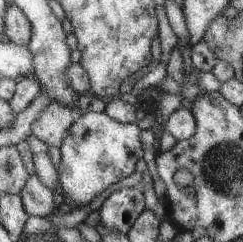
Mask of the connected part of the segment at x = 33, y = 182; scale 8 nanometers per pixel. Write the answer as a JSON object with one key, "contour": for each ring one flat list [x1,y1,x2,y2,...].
{"contour":[[30,175,19,196,29,216,48,218,55,210,53,193,36,175]]}

